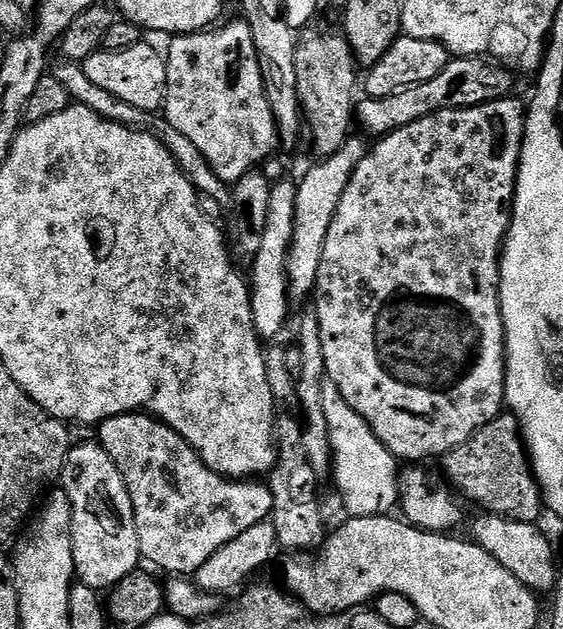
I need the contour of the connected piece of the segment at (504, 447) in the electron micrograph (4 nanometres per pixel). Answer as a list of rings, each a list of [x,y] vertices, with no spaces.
[[[500,415],[476,430],[468,442],[446,453],[444,463],[446,476],[451,480],[449,483],[467,501],[470,499],[472,503],[479,504],[483,513],[497,514],[525,524],[541,521],[544,513],[542,491],[538,489],[538,479],[530,466],[526,445],[522,443],[522,429],[514,415]]]

